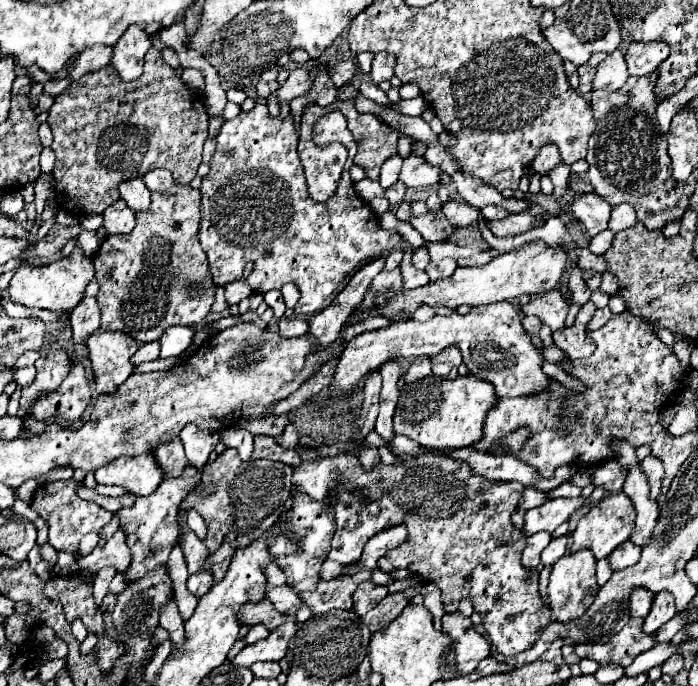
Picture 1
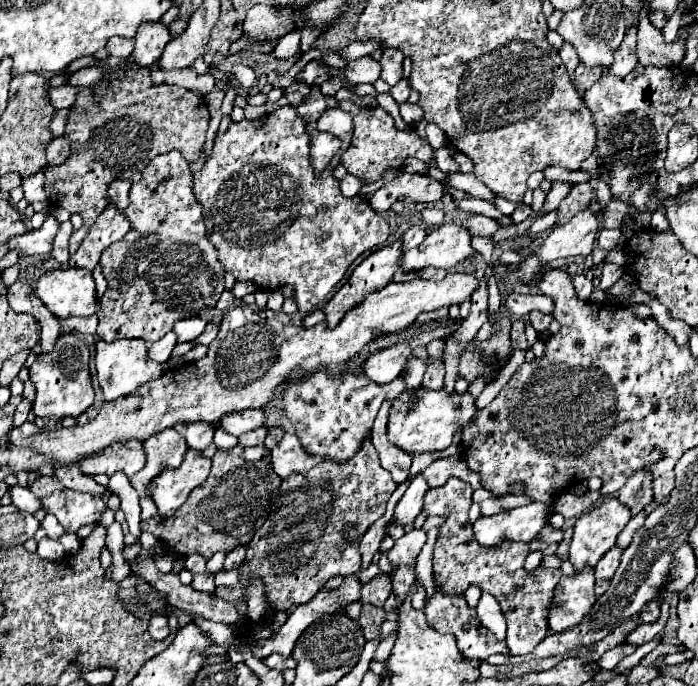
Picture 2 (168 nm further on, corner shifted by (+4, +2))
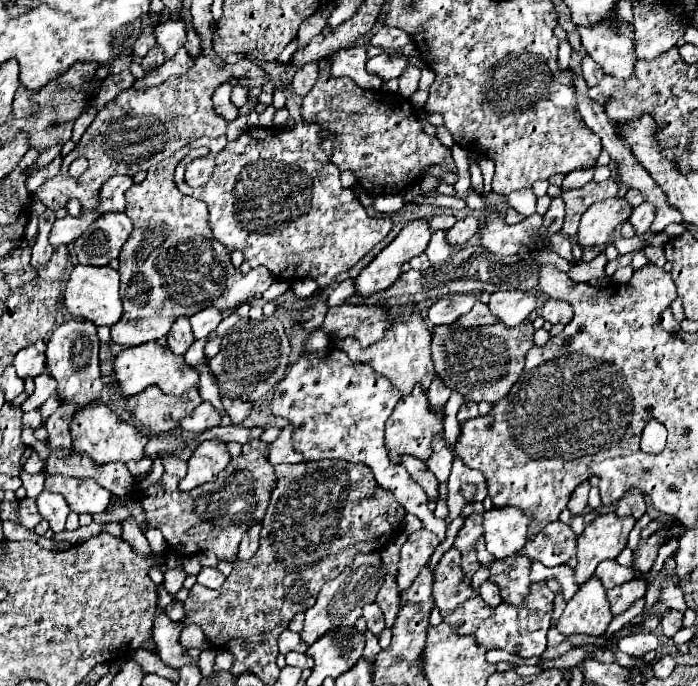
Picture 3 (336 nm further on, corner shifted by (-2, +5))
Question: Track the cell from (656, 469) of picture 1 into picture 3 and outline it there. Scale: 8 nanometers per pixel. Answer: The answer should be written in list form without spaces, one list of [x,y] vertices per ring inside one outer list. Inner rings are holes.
[[[630,493],[630,495],[624,495],[618,503],[616,503],[616,509],[614,513],[618,517],[634,517],[634,519],[640,519],[644,513],[646,513],[646,499],[642,493]]]

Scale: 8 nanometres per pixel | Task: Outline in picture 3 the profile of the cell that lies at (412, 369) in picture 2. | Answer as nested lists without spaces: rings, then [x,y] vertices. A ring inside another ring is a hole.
[[[404,305],[398,309],[390,309],[390,329],[384,333],[380,341],[372,343],[370,347],[362,349],[354,337],[332,339],[332,347],[344,349],[350,355],[350,359],[354,359],[356,363],[368,363],[376,373],[384,375],[396,389],[400,389],[402,395],[410,395],[416,383],[422,383],[424,391],[428,391],[432,379],[436,377],[430,359],[430,341],[432,341],[432,331],[420,313],[420,307]]]

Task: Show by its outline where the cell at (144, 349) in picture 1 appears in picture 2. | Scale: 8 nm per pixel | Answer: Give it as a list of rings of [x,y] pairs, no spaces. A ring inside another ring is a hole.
[[[168,332],[164,338],[160,338],[158,342],[154,342],[148,348],[148,358],[156,360],[156,362],[166,362],[174,346],[176,346],[176,336],[172,332]]]

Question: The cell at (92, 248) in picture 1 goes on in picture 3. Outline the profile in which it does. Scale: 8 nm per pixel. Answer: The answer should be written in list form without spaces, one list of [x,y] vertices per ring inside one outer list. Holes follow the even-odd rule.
[[[200,57],[186,75],[170,77],[166,83],[152,87],[150,91],[128,89],[110,101],[86,129],[74,151],[64,157],[62,169],[54,179],[48,179],[34,195],[52,211],[62,209],[70,199],[78,199],[82,207],[98,207],[98,191],[112,175],[134,177],[142,169],[150,169],[162,159],[174,155],[178,149],[196,141],[198,137],[220,137],[226,135],[226,119],[214,111],[212,95],[230,79],[238,77],[262,77],[264,69],[252,59],[240,59],[234,65],[216,65],[210,57]],[[86,157],[90,167],[78,177],[68,175],[72,159]]]

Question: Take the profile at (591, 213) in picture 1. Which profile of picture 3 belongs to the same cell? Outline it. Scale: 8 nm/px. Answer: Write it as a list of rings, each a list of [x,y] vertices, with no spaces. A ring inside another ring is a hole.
[[[644,201],[642,205],[634,207],[634,211],[632,211],[632,215],[630,215],[630,223],[632,223],[634,229],[636,229],[636,235],[648,233],[654,217],[656,217],[656,207],[654,207],[652,203],[646,203],[646,201]]]

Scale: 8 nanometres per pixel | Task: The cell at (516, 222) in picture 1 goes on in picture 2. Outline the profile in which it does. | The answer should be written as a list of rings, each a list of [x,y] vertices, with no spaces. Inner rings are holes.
[[[480,214],[468,218],[462,226],[466,230],[470,230],[472,236],[492,236],[500,228],[500,224],[496,220],[488,218],[488,216],[480,216]]]

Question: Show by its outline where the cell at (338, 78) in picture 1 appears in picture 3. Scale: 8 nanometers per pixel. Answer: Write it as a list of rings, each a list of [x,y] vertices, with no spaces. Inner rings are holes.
[[[382,53],[382,55],[376,55],[376,57],[372,57],[368,61],[368,71],[370,73],[376,73],[380,79],[388,81],[388,79],[400,77],[406,71],[408,65],[410,63],[404,57],[392,57],[392,55]]]

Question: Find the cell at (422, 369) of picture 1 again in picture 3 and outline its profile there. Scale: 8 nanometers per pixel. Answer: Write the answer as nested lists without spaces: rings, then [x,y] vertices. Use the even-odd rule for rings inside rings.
[[[326,349],[302,355],[288,375],[278,383],[272,397],[272,413],[284,417],[294,425],[294,449],[304,455],[306,461],[318,459],[344,459],[350,463],[366,463],[380,487],[394,493],[398,503],[412,515],[418,515],[424,529],[412,533],[400,551],[400,563],[396,573],[398,589],[404,591],[414,583],[422,565],[428,563],[438,543],[446,541],[446,521],[436,519],[428,509],[428,497],[422,487],[410,477],[406,467],[392,465],[384,447],[384,423],[392,415],[402,393],[392,383],[378,375],[364,363],[354,363],[344,351]],[[428,529],[428,531],[426,531]],[[430,531],[434,535],[430,535]],[[438,537],[438,539],[436,539]]]

